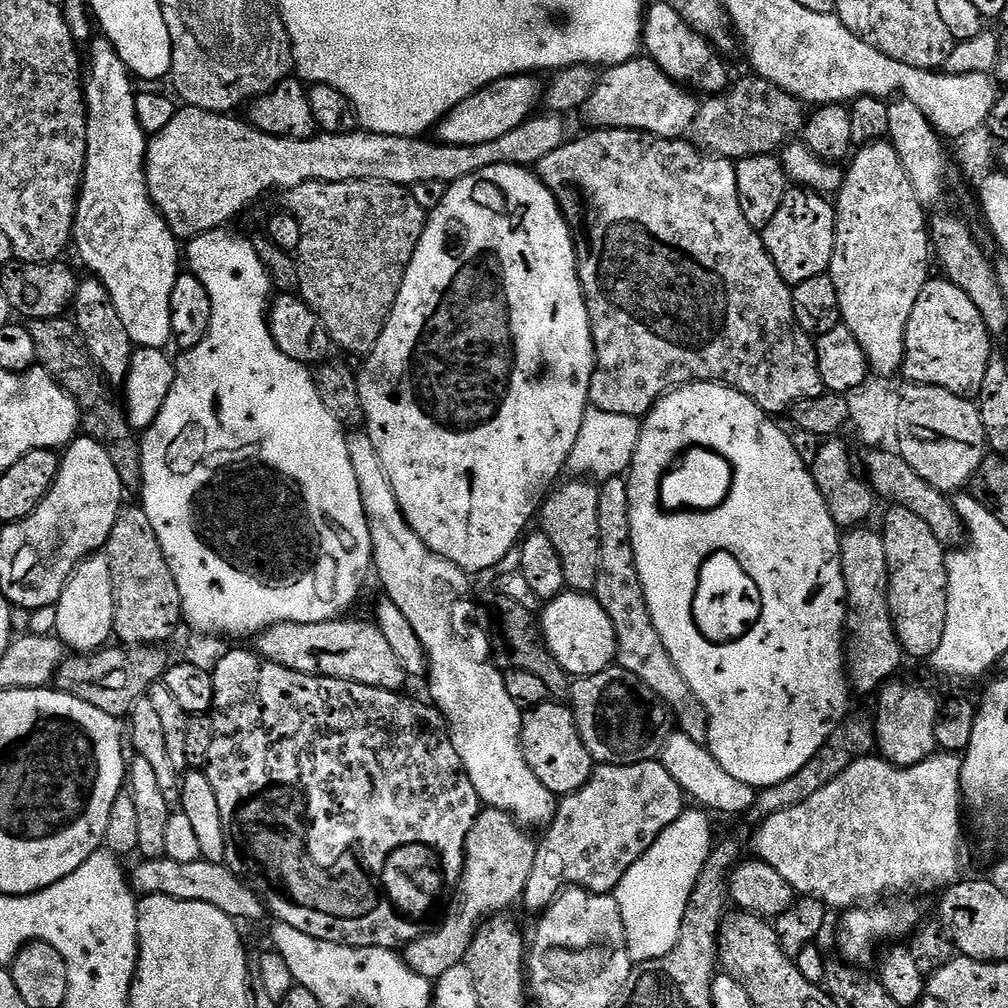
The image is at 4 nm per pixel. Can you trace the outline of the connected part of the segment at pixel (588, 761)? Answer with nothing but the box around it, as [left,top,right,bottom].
[520,702,594,798]

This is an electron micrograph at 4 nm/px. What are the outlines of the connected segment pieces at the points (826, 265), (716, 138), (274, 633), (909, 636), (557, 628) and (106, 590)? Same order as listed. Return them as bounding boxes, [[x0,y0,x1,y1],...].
[[762,186,836,286],[691,74,806,161],[254,618,406,692],[882,509,948,661],[538,590,616,677],[54,555,114,654]]

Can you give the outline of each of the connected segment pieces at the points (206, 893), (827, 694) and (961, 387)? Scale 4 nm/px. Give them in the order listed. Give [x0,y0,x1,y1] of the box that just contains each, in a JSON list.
[[131,855,266,920],[626,382,850,790],[903,278,994,394]]

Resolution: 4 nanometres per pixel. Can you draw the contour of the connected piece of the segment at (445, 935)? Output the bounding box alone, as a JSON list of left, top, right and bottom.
[402,807,537,982]

